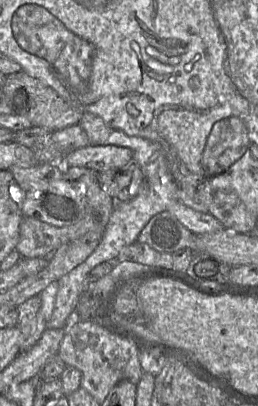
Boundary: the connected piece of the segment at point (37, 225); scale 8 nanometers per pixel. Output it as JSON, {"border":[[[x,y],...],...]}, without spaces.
{"border":[[[23,217],[16,251],[22,258],[50,257],[61,245],[60,228],[35,218]]]}

